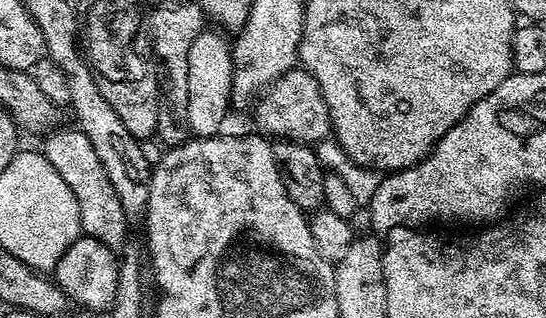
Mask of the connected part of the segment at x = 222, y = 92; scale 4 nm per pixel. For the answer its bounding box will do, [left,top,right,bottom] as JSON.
[189,28,235,138]

